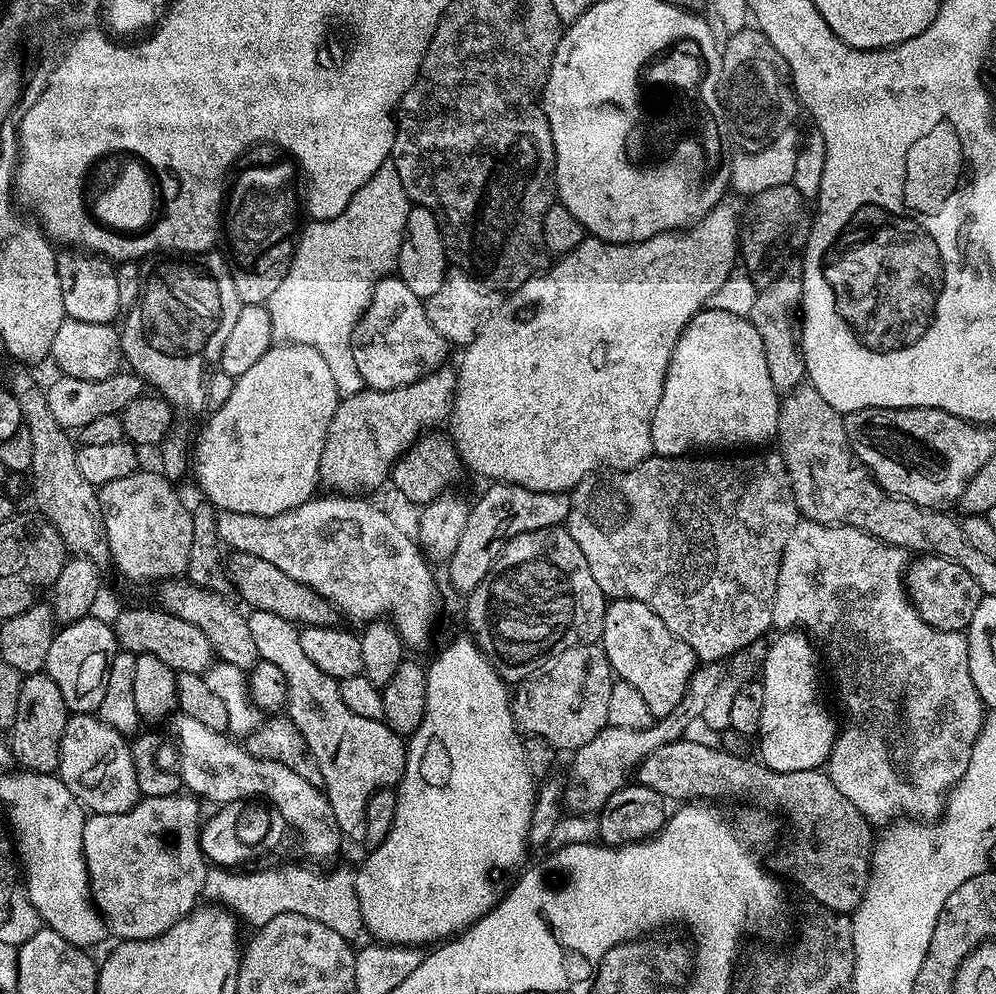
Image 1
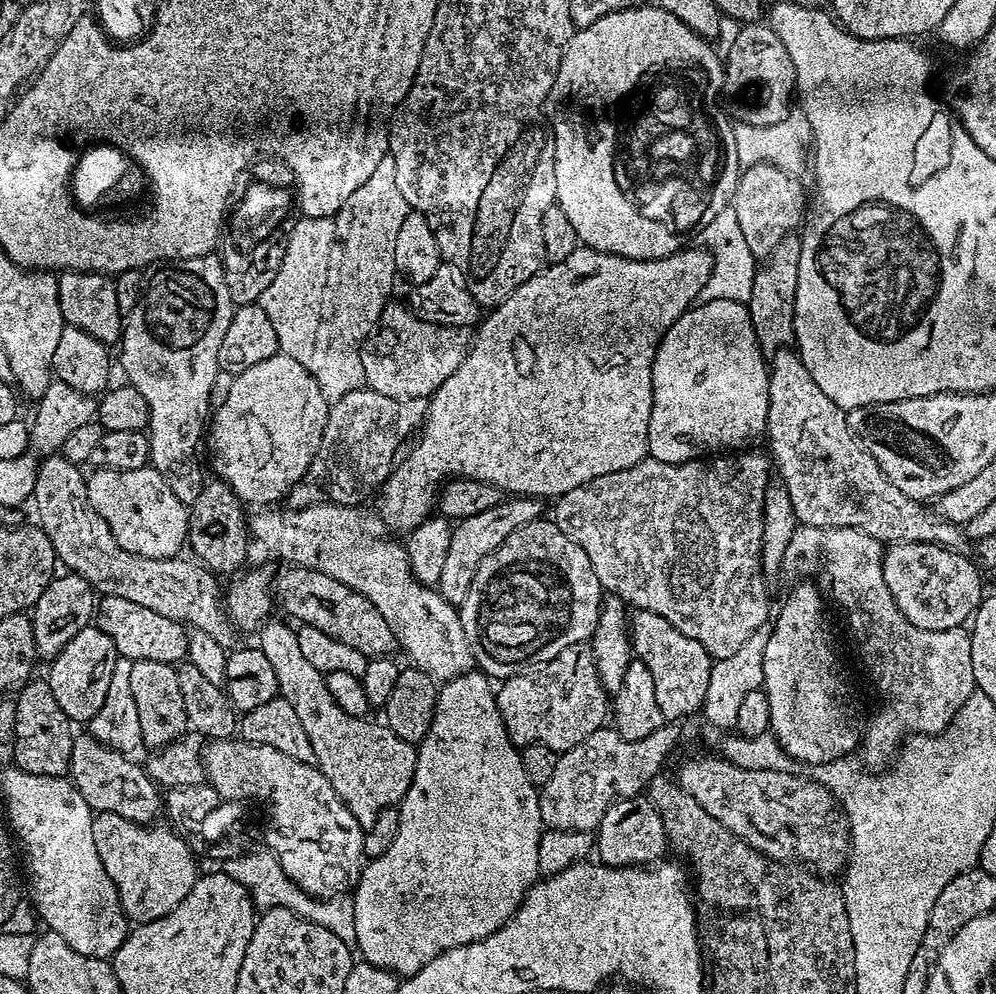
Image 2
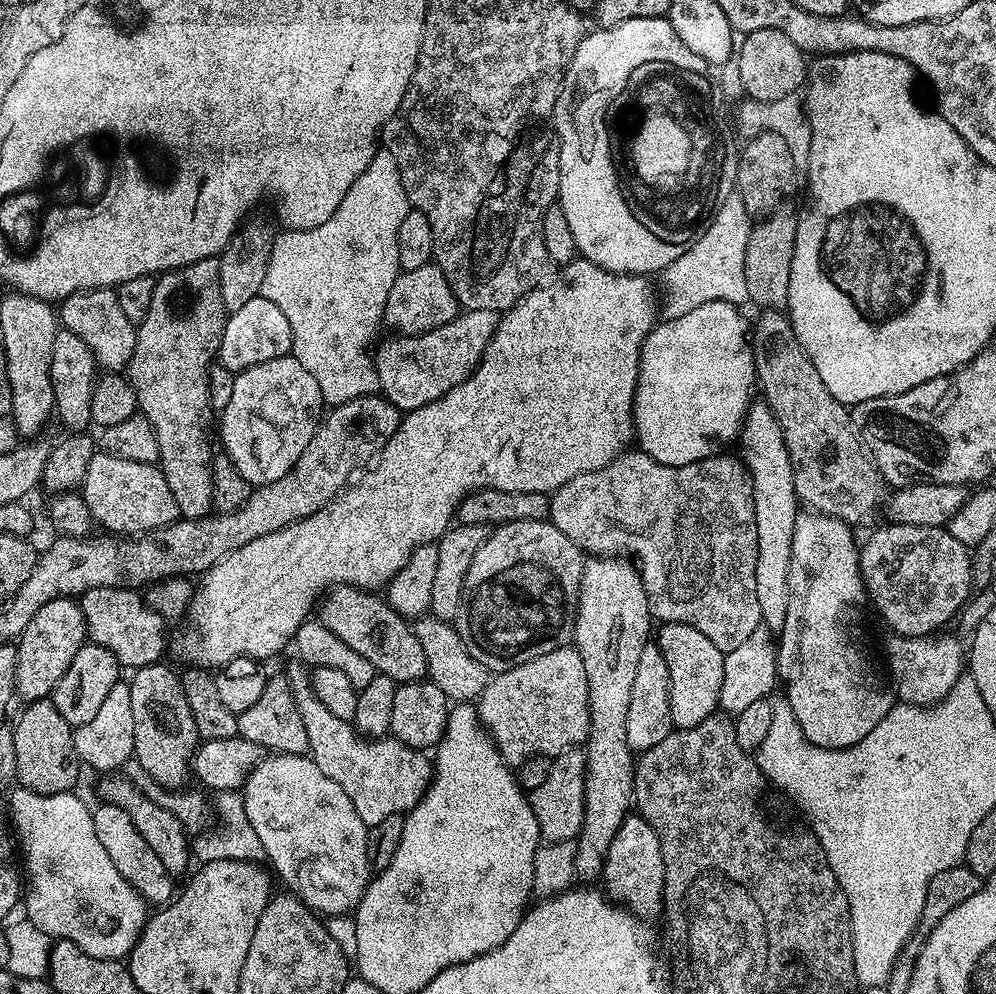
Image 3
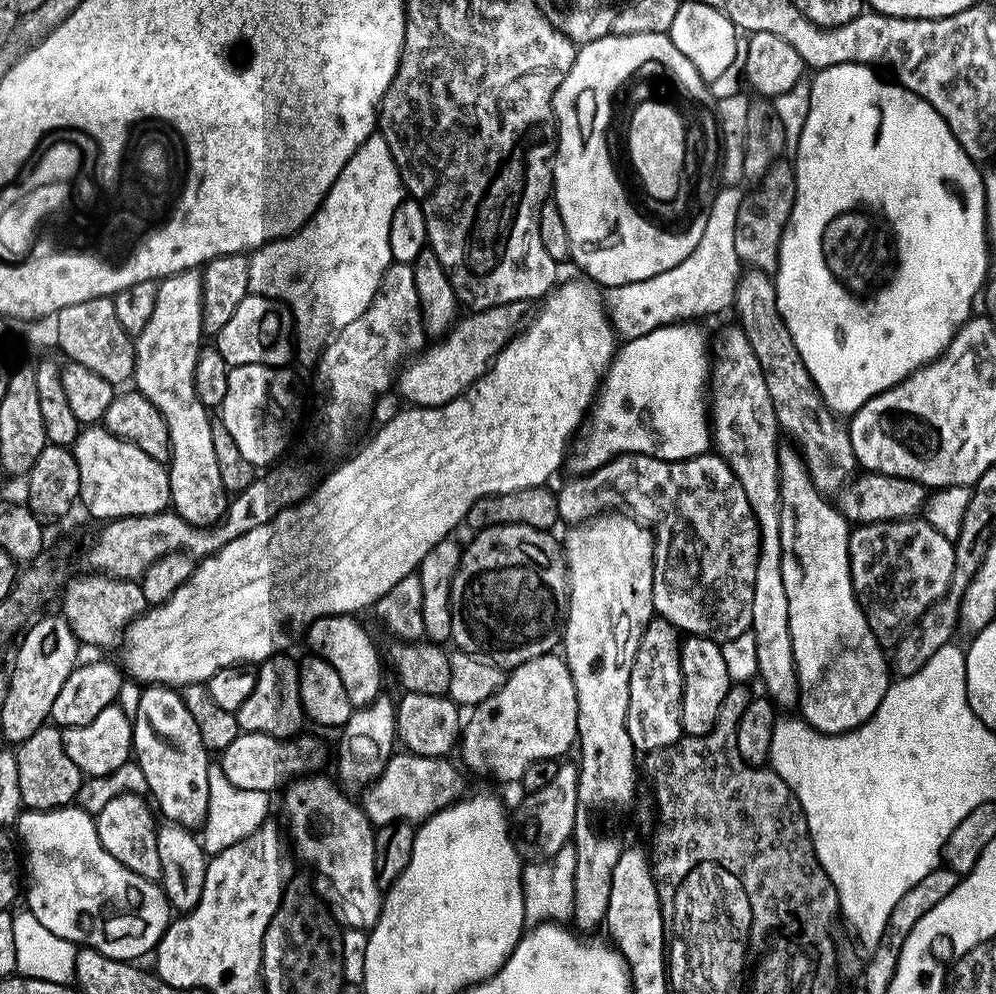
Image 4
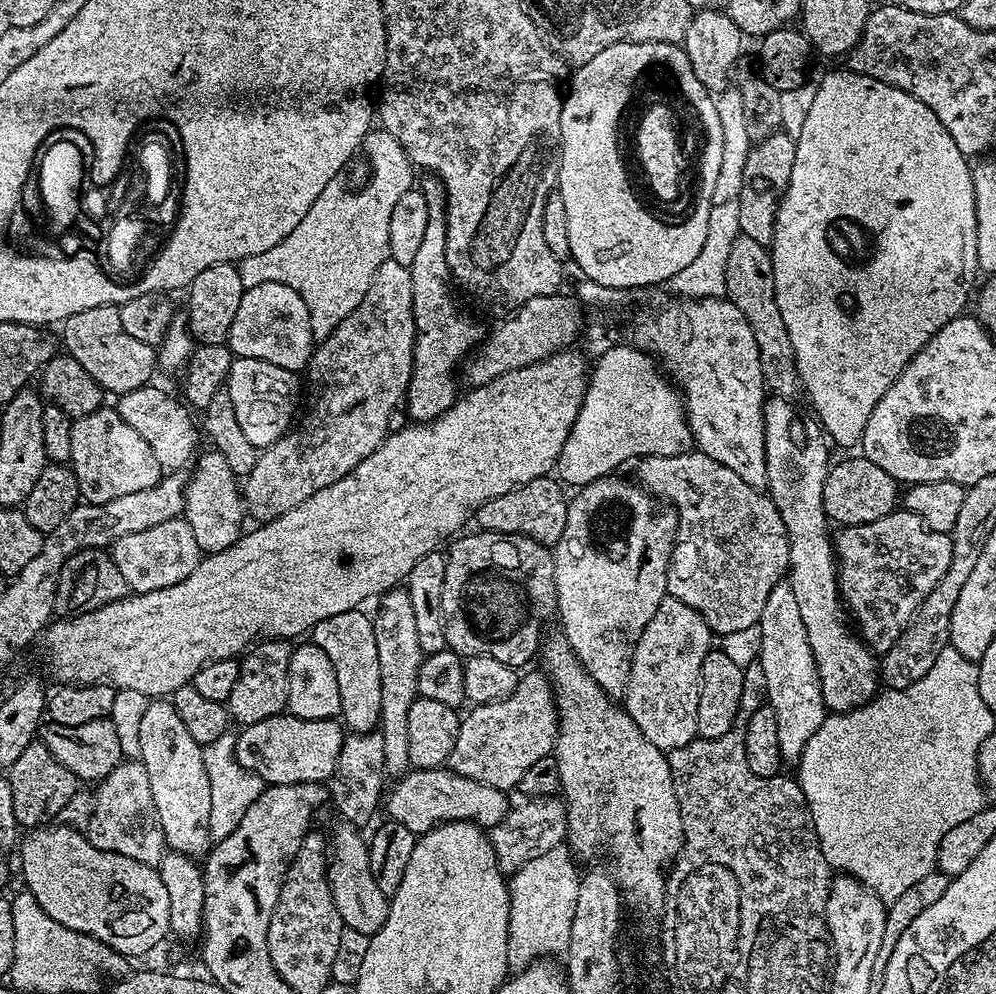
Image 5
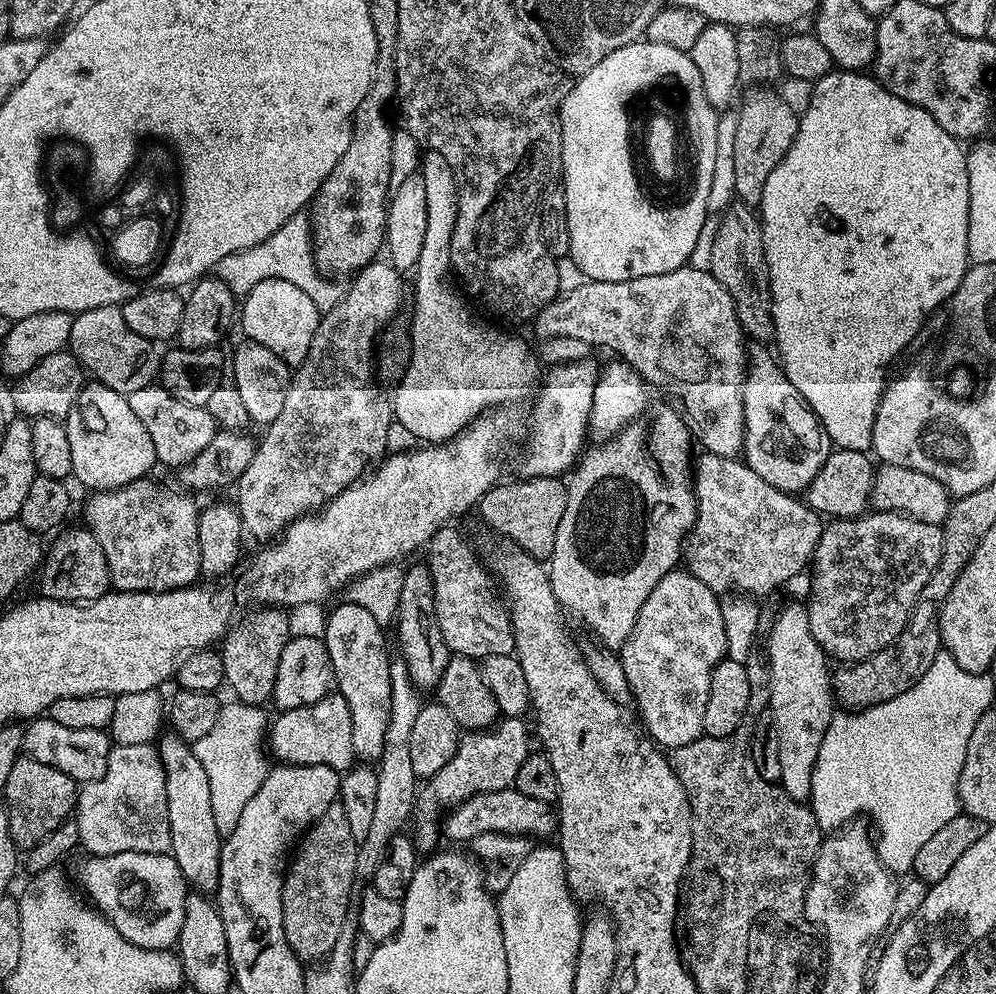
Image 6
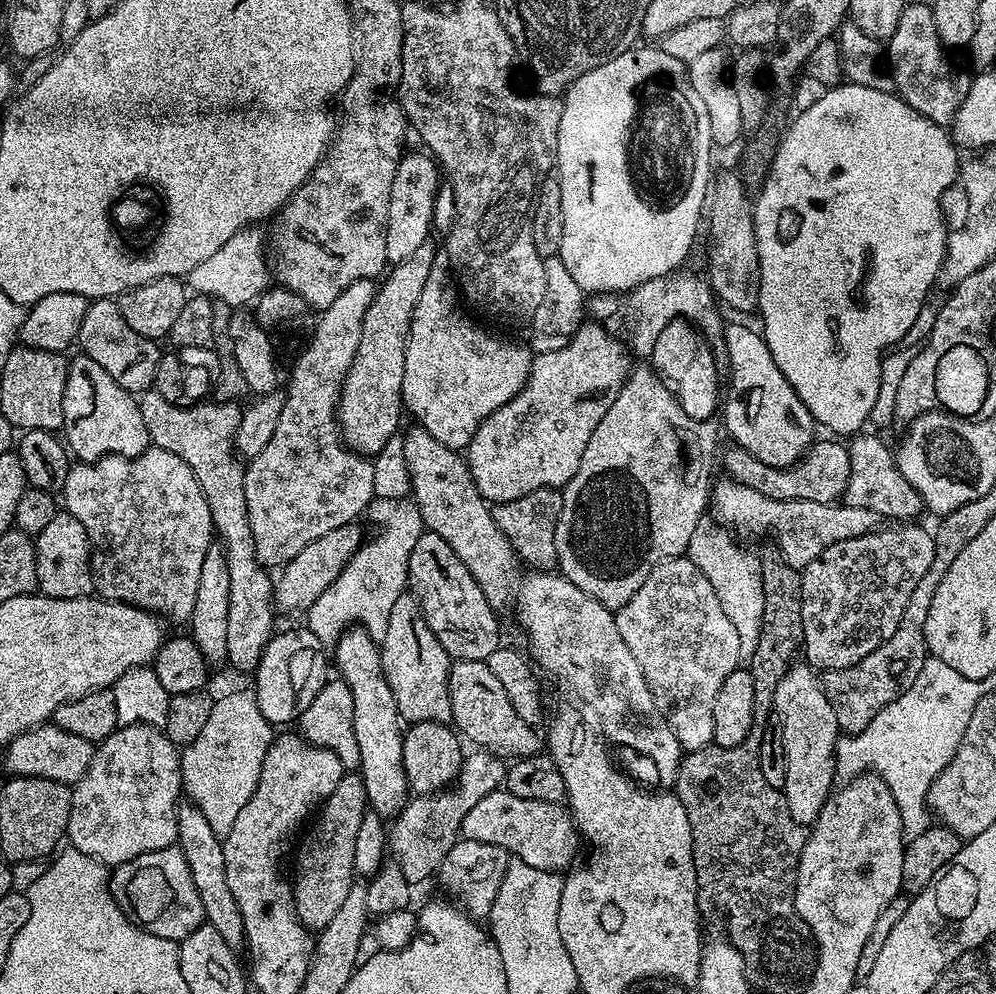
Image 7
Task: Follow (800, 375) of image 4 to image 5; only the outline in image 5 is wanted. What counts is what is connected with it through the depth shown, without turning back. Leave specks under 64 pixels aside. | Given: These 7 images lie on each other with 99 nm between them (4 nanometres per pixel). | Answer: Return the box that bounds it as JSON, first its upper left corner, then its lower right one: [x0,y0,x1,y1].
[725,234,802,397]

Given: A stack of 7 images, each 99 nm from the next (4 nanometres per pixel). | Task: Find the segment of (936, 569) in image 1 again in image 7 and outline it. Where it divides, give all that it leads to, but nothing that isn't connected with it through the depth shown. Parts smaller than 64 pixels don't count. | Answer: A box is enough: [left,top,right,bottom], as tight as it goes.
[802,522,934,672]

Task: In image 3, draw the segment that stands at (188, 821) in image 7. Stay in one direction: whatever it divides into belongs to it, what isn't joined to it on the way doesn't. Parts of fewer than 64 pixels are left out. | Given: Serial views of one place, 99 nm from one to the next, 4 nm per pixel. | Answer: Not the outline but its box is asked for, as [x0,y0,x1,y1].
[127,662,198,789]

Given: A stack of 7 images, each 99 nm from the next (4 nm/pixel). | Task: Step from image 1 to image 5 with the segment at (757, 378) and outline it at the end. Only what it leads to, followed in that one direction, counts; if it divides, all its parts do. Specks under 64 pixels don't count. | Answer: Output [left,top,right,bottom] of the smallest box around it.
[554,342,694,490]

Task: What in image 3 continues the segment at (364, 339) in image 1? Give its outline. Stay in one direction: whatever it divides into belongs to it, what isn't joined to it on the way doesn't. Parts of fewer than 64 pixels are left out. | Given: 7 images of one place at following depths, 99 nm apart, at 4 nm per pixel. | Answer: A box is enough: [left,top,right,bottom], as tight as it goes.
[374,310,501,414]

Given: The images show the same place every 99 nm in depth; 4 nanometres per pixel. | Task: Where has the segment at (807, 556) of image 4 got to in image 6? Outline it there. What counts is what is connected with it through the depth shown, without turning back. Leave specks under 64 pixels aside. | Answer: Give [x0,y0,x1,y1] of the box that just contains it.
[742,343,834,494]

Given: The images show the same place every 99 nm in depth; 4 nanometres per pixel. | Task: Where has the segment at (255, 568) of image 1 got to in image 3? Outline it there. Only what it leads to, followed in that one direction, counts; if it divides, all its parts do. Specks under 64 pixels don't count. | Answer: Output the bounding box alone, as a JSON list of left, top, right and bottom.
[318,584,427,685]

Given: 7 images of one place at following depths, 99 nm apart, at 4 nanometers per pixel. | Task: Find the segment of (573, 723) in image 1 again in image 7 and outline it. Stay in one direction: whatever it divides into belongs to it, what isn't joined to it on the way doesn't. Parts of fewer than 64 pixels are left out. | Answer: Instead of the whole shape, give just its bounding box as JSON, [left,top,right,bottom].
[388,750,506,886]

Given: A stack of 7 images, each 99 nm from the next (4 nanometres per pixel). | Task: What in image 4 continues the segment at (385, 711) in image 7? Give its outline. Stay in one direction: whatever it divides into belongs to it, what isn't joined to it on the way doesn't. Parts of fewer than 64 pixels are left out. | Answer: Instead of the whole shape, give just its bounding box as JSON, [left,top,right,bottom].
[306,614,384,709]

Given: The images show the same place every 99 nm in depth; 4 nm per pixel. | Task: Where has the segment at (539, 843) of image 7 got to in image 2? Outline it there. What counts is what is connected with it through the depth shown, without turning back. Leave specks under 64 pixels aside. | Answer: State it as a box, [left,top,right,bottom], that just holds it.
[258,619,417,830]

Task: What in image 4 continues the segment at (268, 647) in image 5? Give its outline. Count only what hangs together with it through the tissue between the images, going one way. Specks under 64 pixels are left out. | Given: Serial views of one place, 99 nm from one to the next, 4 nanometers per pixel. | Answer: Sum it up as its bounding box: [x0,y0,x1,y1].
[235,654,306,740]

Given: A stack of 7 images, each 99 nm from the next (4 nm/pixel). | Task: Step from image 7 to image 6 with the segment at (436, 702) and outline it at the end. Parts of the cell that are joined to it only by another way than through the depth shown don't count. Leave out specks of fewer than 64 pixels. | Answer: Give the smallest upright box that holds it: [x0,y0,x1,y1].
[394,563,450,689]

